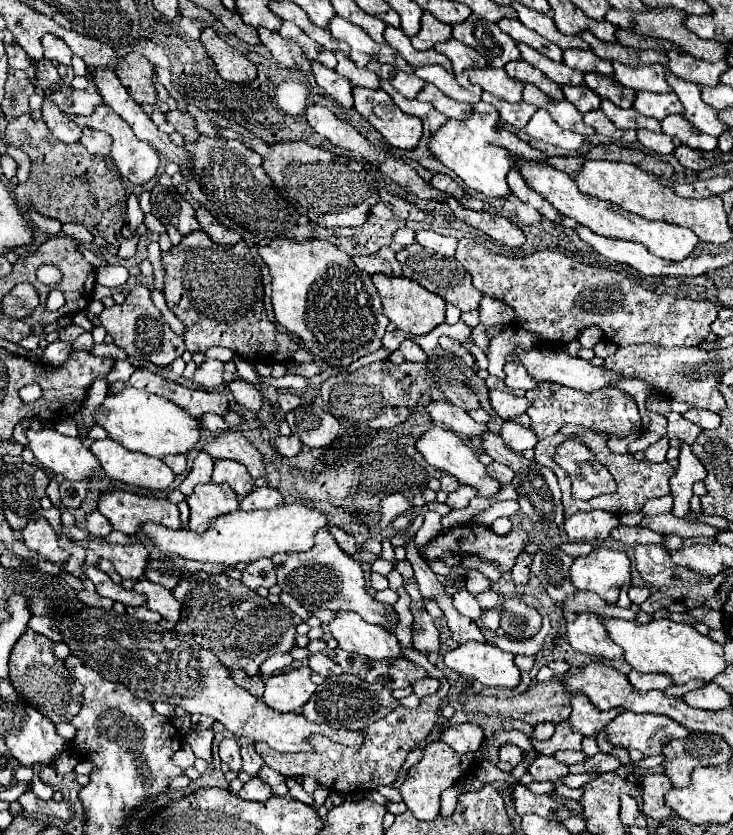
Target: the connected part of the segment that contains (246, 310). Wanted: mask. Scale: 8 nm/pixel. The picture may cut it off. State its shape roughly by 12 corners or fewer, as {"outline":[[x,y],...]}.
{"outline":[[203,230],[169,252],[163,294],[191,354],[287,364],[247,242]]}

